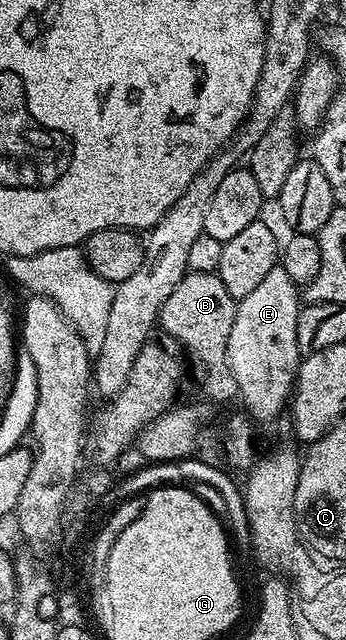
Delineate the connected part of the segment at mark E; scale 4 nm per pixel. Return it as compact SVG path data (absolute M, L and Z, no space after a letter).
M280 264L274 266L272 272L268 272L268 276L264 276L264 281L253 292L248 292L248 296L244 296L237 303L232 332L228 336L228 364L232 368L232 376L236 376L238 398L246 405L245 413L255 423L270 422L273 418L280 417L281 414L283 417L294 393L294 381L298 375L300 361L296 344L299 309L300 288L292 280L292 276L288 276L288 272L284 272L284 268Z

